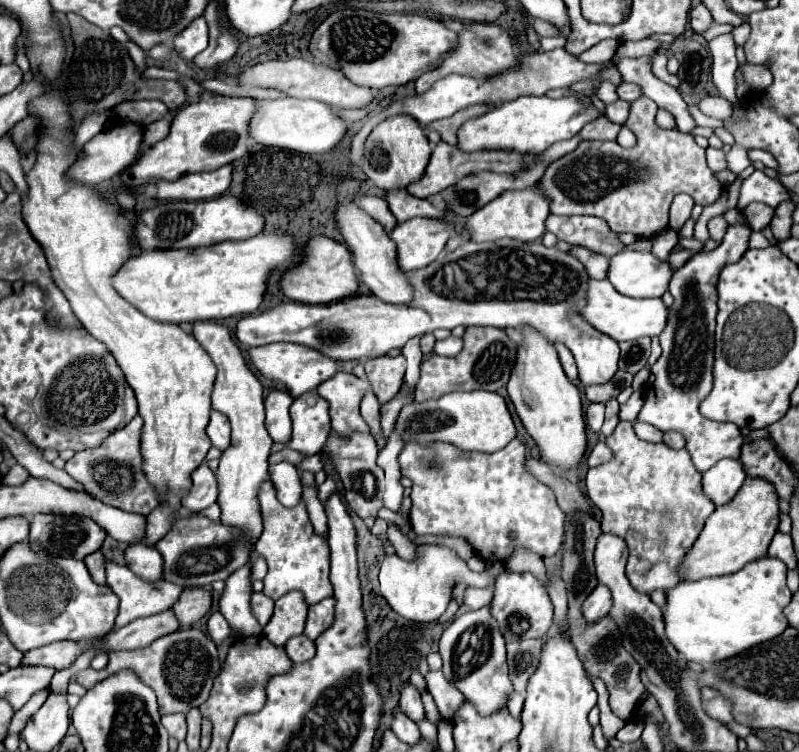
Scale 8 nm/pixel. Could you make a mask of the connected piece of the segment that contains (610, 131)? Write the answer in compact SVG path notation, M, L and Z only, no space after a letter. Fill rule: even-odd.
M602 115L602 117L598 117L596 121L588 123L588 125L580 131L580 135L582 135L582 139L608 139L608 141L616 141L616 135L618 135L620 127L622 127L622 125L610 123L610 121Z

